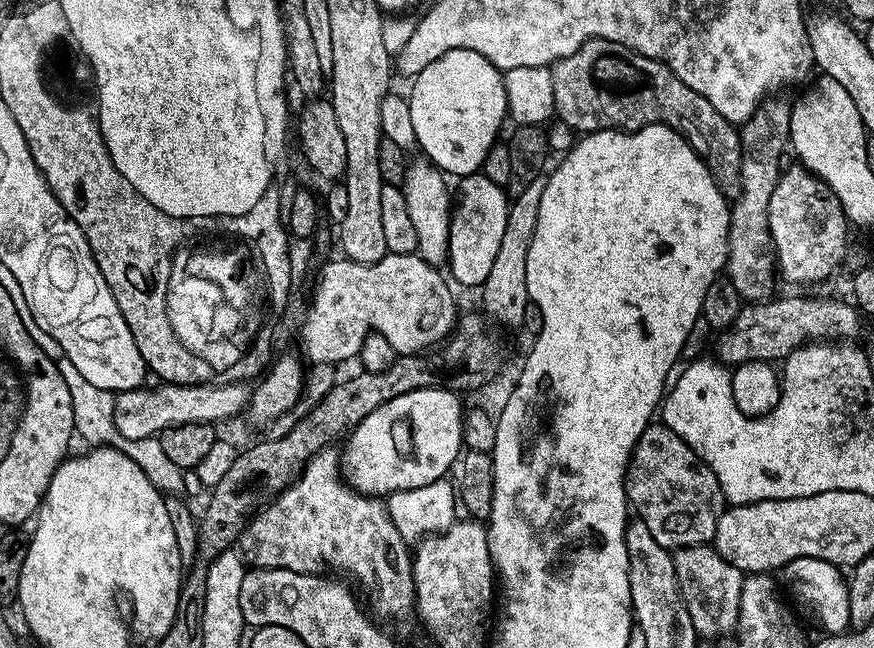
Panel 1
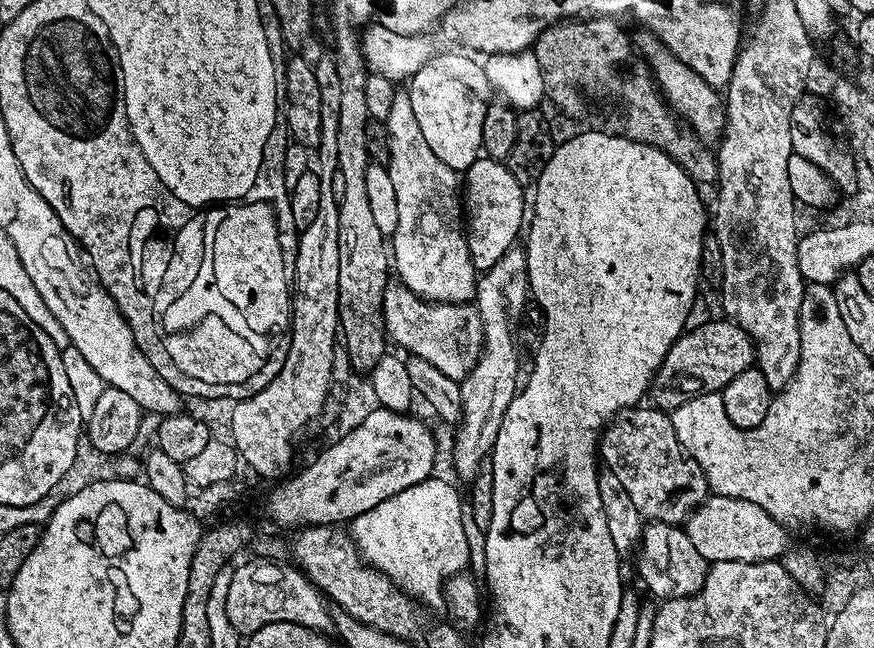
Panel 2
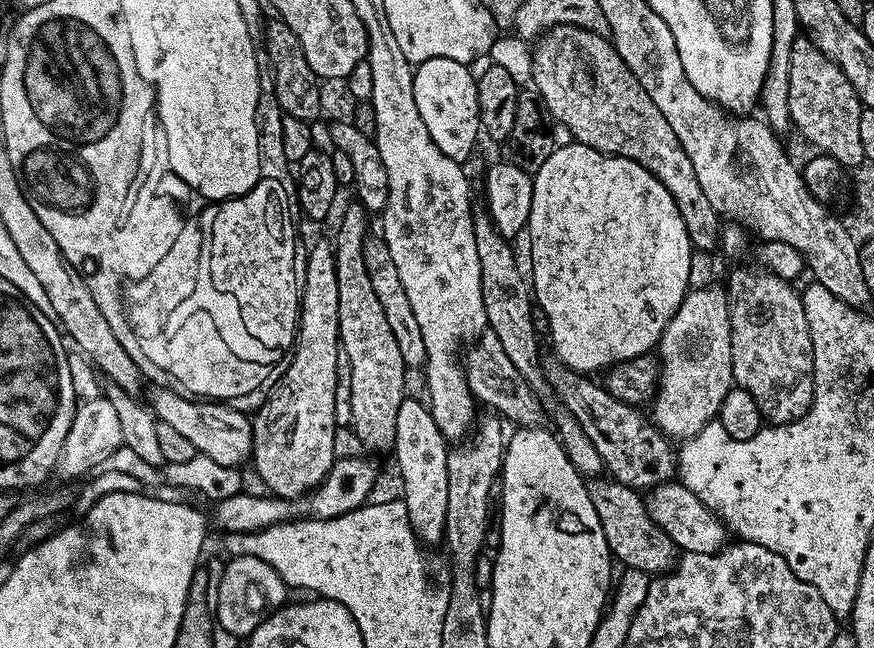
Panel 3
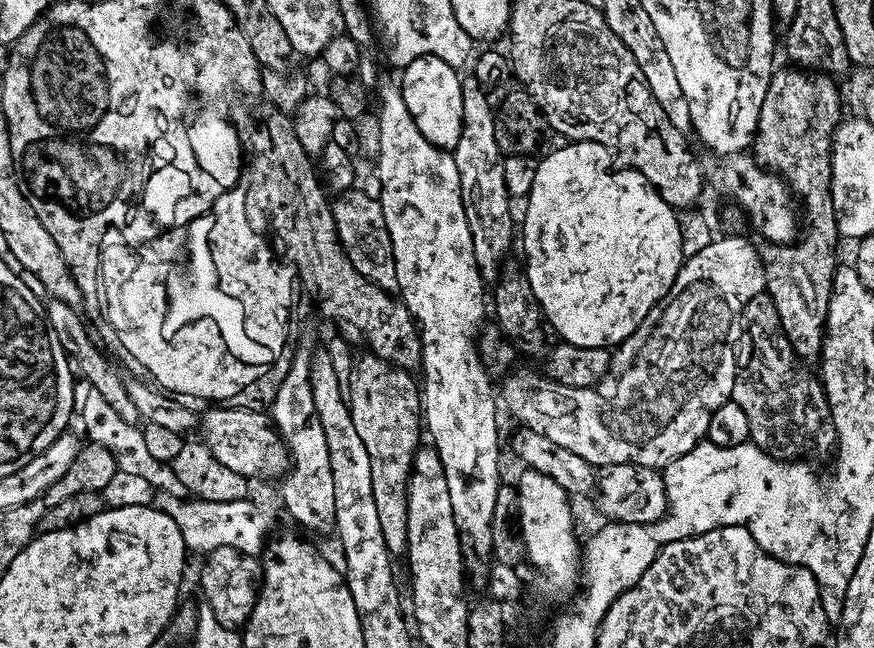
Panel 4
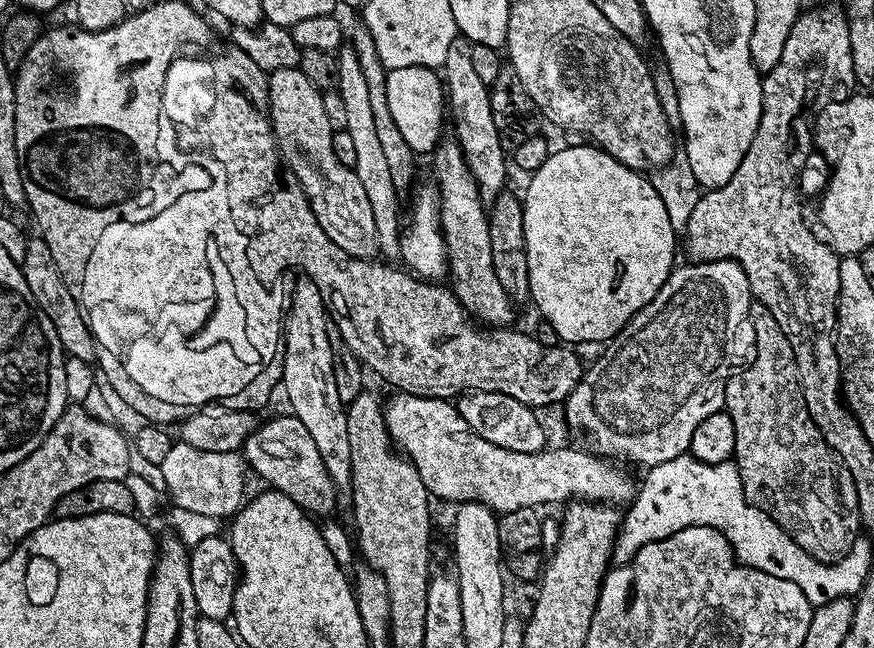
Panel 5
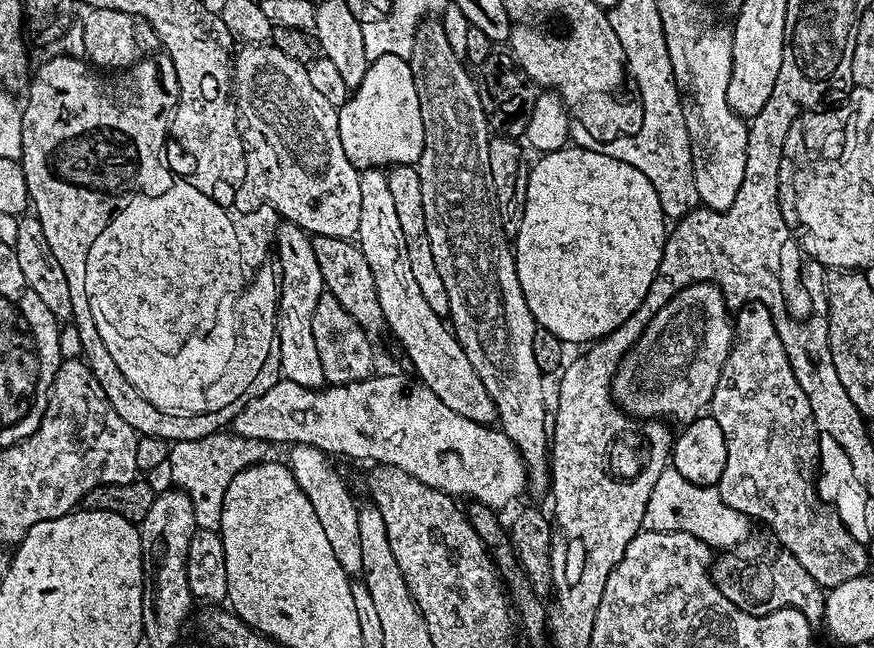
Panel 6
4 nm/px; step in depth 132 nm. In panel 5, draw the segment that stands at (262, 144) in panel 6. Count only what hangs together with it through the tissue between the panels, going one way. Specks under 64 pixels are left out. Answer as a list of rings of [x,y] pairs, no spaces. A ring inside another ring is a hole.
[[[299,67],[280,68],[268,77],[268,104],[266,116],[272,119],[271,135],[275,139],[278,156],[288,163],[287,171],[298,178],[310,206],[314,210],[314,218],[318,218],[318,226],[330,234],[330,238],[346,254],[356,256],[360,260],[371,260],[379,253],[378,234],[374,230],[374,214],[370,211],[370,198],[366,198],[366,190],[362,182],[358,182],[355,167],[338,162],[338,154],[334,154],[332,127],[326,122],[326,106],[322,106],[321,89],[316,88],[301,72]]]

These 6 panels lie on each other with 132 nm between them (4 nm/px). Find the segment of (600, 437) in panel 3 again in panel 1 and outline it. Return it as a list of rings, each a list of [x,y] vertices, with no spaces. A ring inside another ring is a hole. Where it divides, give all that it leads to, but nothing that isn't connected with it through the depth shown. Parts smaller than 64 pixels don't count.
[[[663,422],[649,424],[648,429],[638,438],[628,463],[626,487],[629,505],[634,509],[635,515],[646,522],[646,526],[650,526],[650,534],[658,538],[662,547],[675,550],[713,543],[719,518],[726,509],[718,478],[714,478],[714,470],[710,470],[710,466],[706,466],[706,462],[702,462],[702,458],[694,454],[692,447],[678,438],[678,434],[674,434],[674,430],[667,428]]]

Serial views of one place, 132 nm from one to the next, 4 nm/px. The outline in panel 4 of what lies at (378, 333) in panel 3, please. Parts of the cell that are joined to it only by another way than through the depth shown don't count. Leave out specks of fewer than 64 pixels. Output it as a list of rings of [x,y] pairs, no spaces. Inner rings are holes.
[[[364,350],[361,353],[352,362],[346,399],[354,418],[354,430],[358,430],[366,446],[366,455],[370,457],[370,479],[374,485],[382,538],[386,538],[386,546],[393,557],[400,558],[408,550],[408,479],[412,473],[412,459],[422,442],[420,388],[411,371],[396,368],[373,352]]]

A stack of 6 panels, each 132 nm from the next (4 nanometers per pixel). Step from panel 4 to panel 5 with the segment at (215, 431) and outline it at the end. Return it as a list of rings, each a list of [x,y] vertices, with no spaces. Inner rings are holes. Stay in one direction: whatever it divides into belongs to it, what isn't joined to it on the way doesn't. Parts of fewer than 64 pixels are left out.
[[[285,414],[263,424],[264,421],[248,435],[242,449],[243,458],[251,471],[258,473],[278,493],[333,491],[334,485],[324,465],[322,454],[318,446],[314,446],[310,430],[302,426],[297,416]],[[280,440],[284,440],[284,448],[276,448]]]

